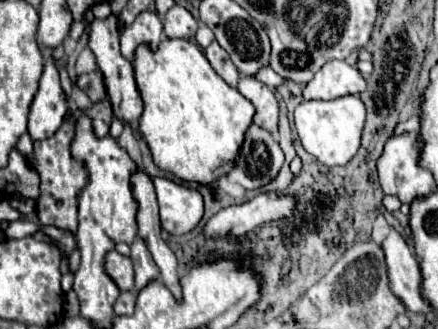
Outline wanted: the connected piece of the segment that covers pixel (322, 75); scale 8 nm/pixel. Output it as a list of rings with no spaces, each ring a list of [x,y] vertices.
[[[344,60],[326,62],[304,86],[304,100],[334,100],[346,94],[360,94],[366,88],[362,74]]]

